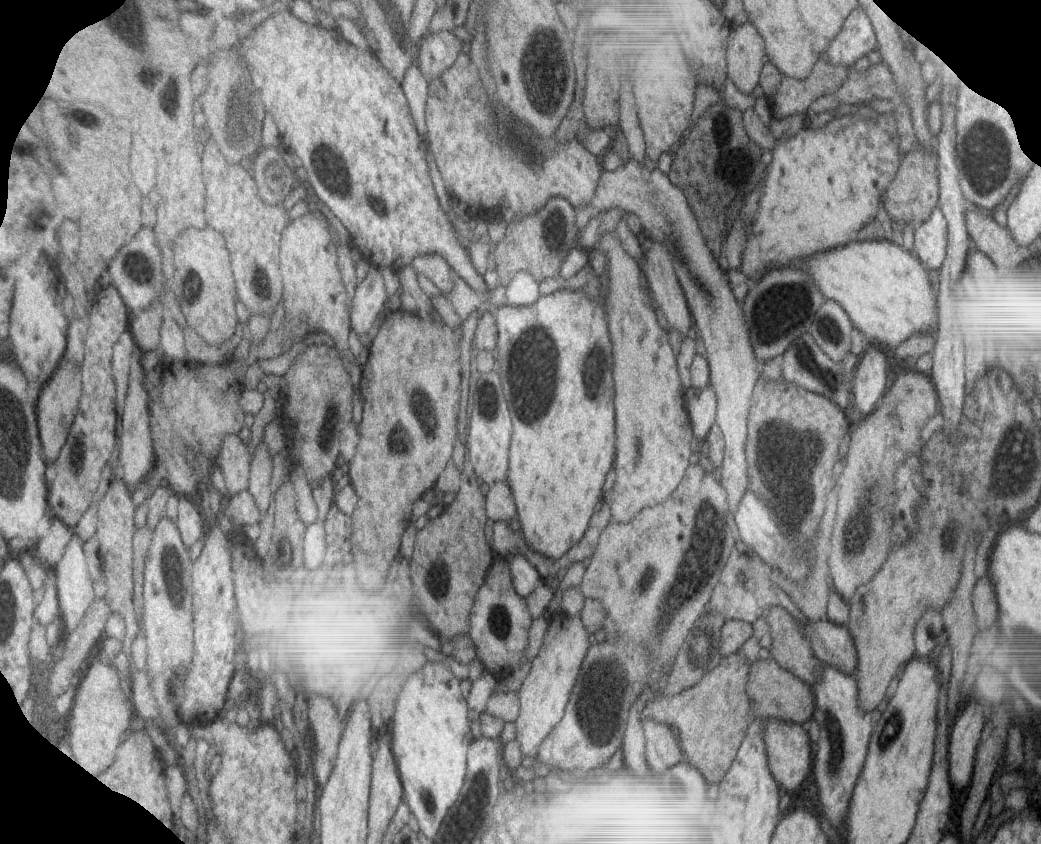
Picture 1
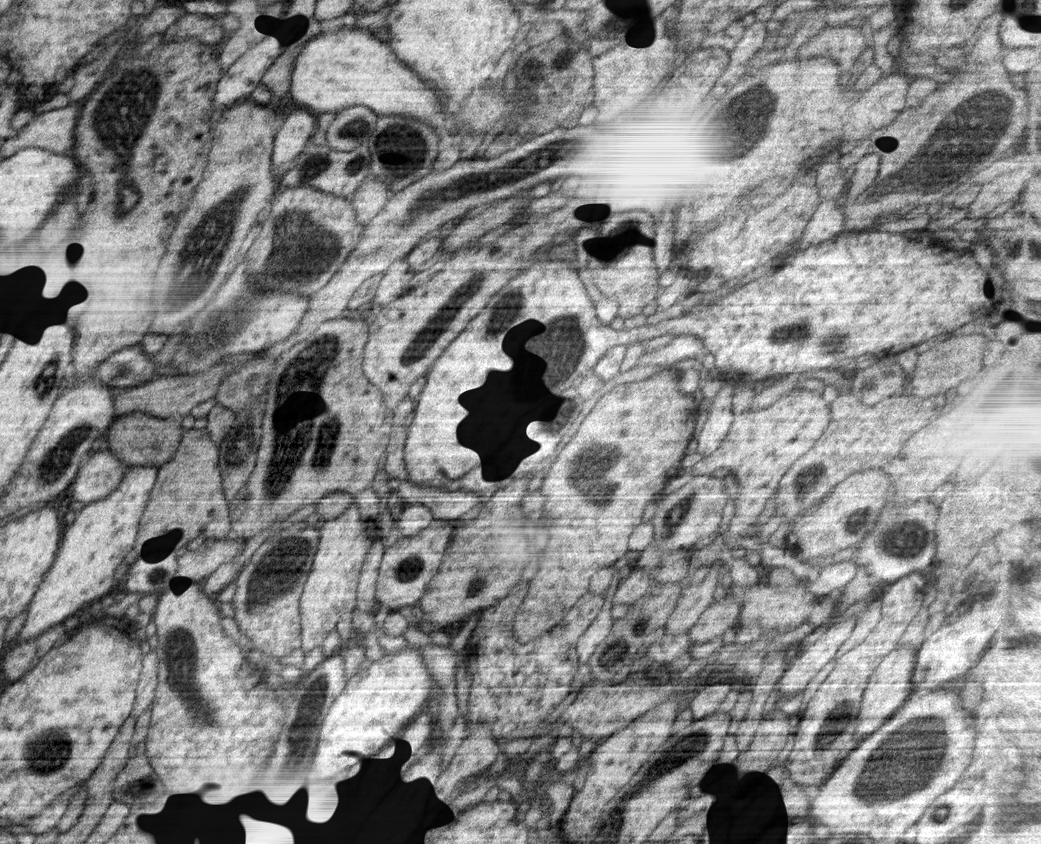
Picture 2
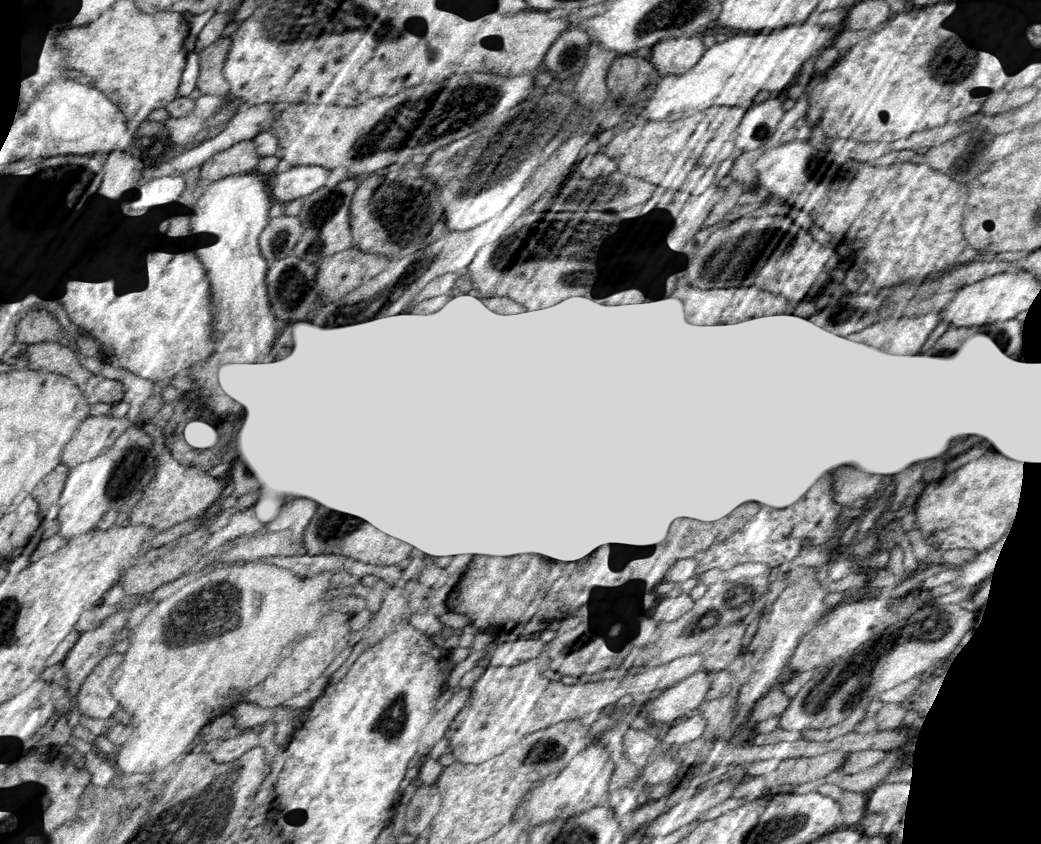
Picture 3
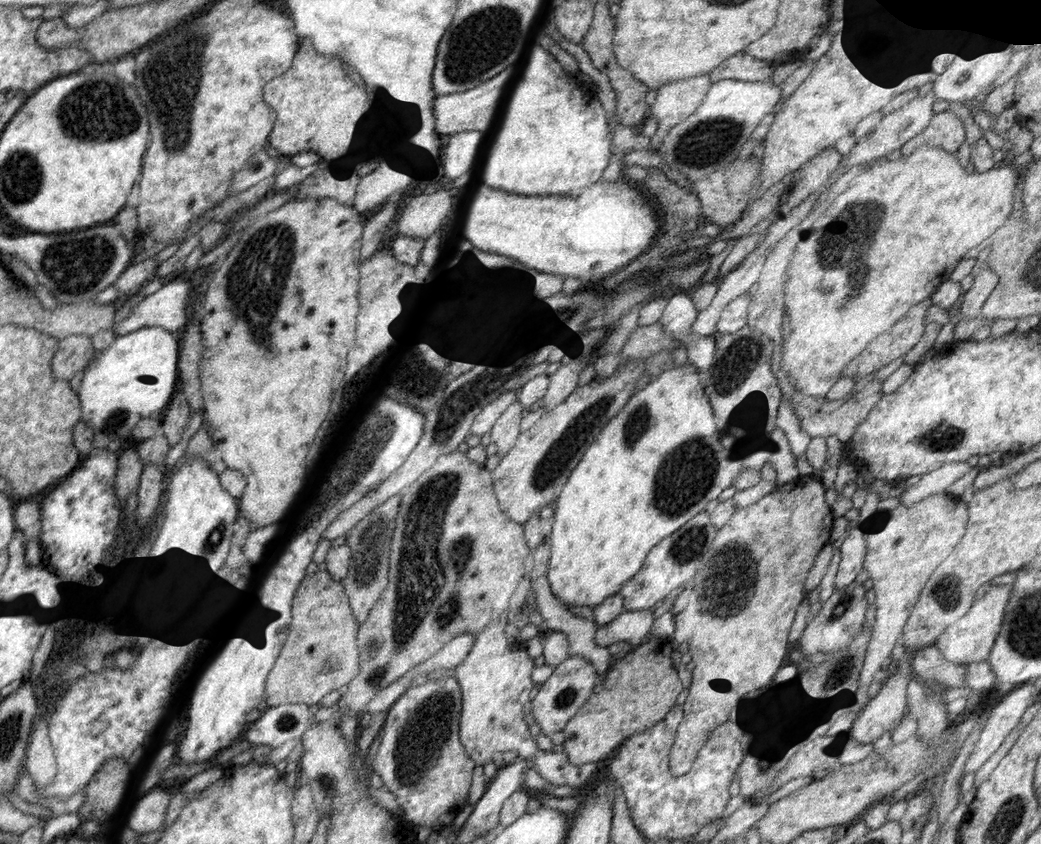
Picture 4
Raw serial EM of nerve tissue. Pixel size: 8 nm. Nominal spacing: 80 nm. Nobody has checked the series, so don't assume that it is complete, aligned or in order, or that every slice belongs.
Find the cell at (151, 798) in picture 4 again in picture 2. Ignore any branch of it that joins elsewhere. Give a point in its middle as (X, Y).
(17, 660)

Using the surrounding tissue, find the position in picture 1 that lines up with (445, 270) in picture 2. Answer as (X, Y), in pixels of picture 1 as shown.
(668, 371)

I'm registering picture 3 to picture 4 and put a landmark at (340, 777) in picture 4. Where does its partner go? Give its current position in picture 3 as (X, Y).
(805, 180)

